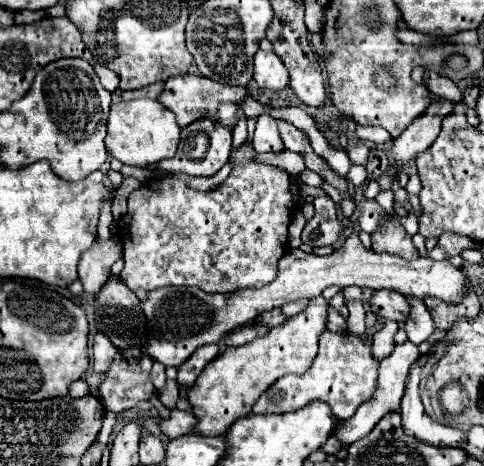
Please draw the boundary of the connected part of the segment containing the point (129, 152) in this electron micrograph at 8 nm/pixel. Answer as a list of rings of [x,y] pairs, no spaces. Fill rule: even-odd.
[[[139,98],[131,102],[119,100],[111,104],[105,146],[107,152],[119,162],[145,168],[149,164],[157,164],[163,158],[173,158],[177,152],[177,144],[179,144],[179,126],[175,122],[175,114],[157,100]]]

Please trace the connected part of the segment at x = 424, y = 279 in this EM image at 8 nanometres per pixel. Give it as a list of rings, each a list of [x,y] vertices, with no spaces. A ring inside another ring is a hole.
[[[355,224],[355,232],[345,240],[345,244],[339,250],[333,250],[329,256],[315,256],[305,254],[301,250],[289,250],[279,262],[277,278],[261,288],[241,288],[231,294],[207,294],[199,288],[167,286],[147,292],[147,298],[141,300],[141,308],[147,320],[145,356],[149,356],[155,362],[161,362],[163,366],[179,368],[197,348],[205,344],[217,344],[225,334],[253,322],[255,316],[301,298],[313,300],[327,286],[333,284],[341,288],[387,288],[405,296],[433,296],[445,302],[455,302],[463,298],[463,288],[467,286],[461,268],[455,268],[451,262],[445,260],[435,262],[423,256],[417,260],[403,260],[393,254],[377,254],[361,244],[359,230],[361,228]]]

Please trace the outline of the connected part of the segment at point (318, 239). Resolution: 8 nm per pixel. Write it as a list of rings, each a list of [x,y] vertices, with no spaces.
[[[329,196],[315,198],[315,216],[303,228],[303,244],[331,246],[339,240],[343,226],[337,220],[335,202]]]

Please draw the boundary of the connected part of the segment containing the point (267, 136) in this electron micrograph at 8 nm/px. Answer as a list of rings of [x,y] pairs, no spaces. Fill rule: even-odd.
[[[263,114],[257,118],[257,124],[253,136],[253,148],[257,152],[283,152],[283,140],[279,136],[279,128],[277,122]]]

